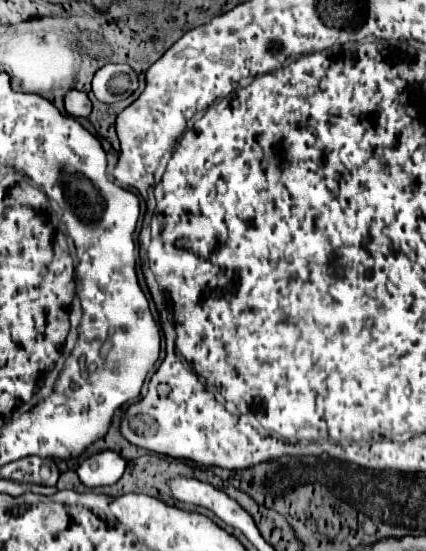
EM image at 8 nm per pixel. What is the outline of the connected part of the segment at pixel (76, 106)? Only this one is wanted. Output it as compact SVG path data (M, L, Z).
M71 90L71 92L67 92L67 96L65 96L65 110L67 110L67 114L71 114L71 116L89 116L89 112L91 112L91 102L89 102L89 98L87 98L87 94L85 92L79 92L79 90Z

